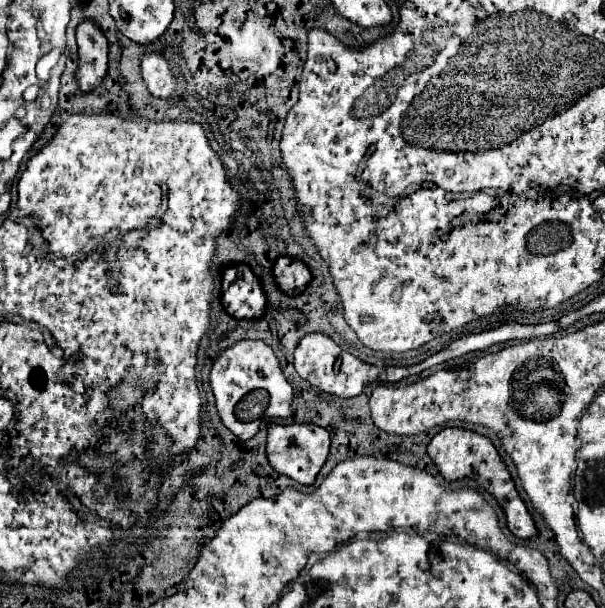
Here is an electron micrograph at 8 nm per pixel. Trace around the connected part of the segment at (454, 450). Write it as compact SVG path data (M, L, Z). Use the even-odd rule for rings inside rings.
M444 428L442 432L438 432L430 440L428 456L436 462L440 474L446 480L458 480L460 476L468 476L468 478L474 478L482 488L486 488L500 502L500 506L504 508L508 528L510 528L510 532L514 536L518 536L518 538L536 536L534 520L532 520L526 504L518 496L514 480L510 478L510 472L508 472L506 464L502 462L500 454L496 452L496 448L494 448L494 444L492 444L492 440L488 436L478 434L474 430L466 430L466 428Z

